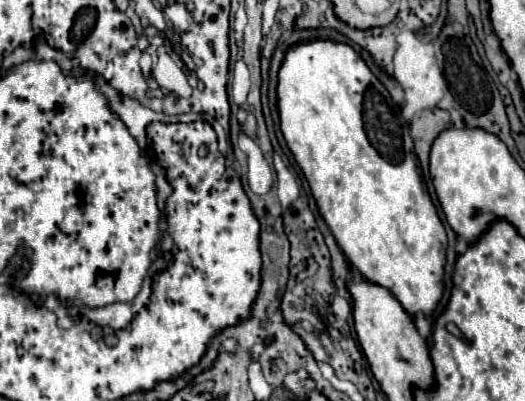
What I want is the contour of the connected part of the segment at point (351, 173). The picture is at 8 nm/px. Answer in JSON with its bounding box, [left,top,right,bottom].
[277,41,447,317]

